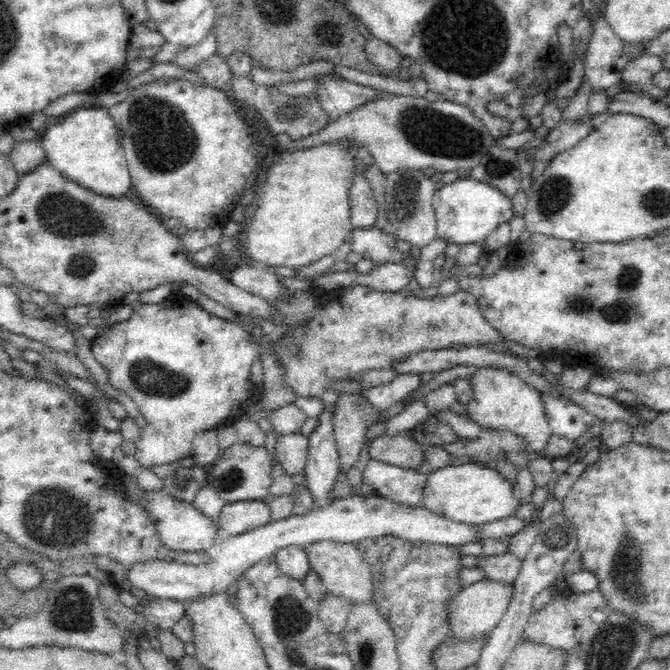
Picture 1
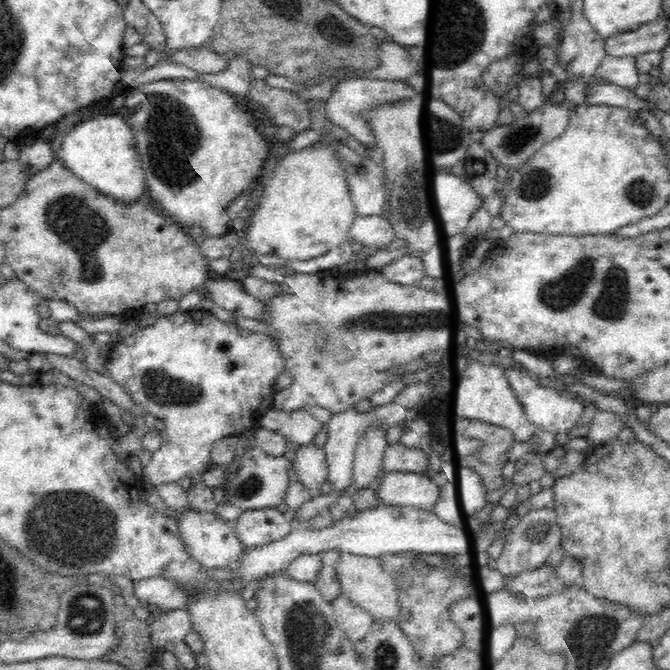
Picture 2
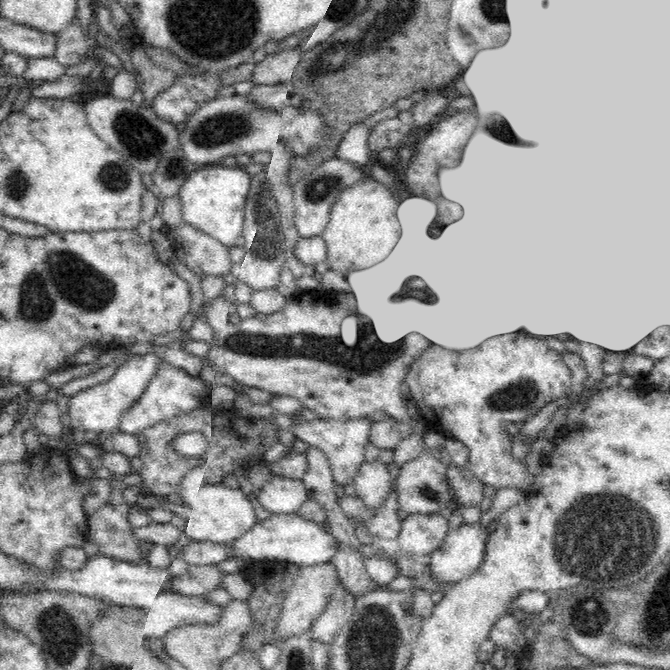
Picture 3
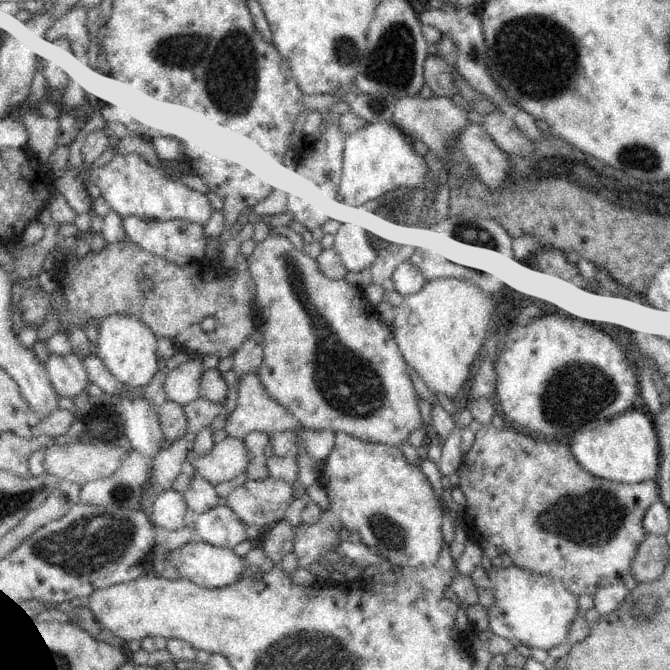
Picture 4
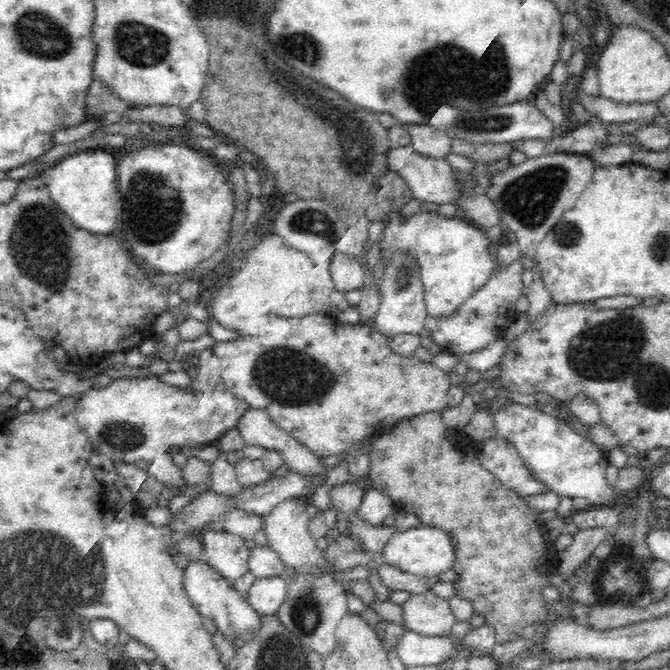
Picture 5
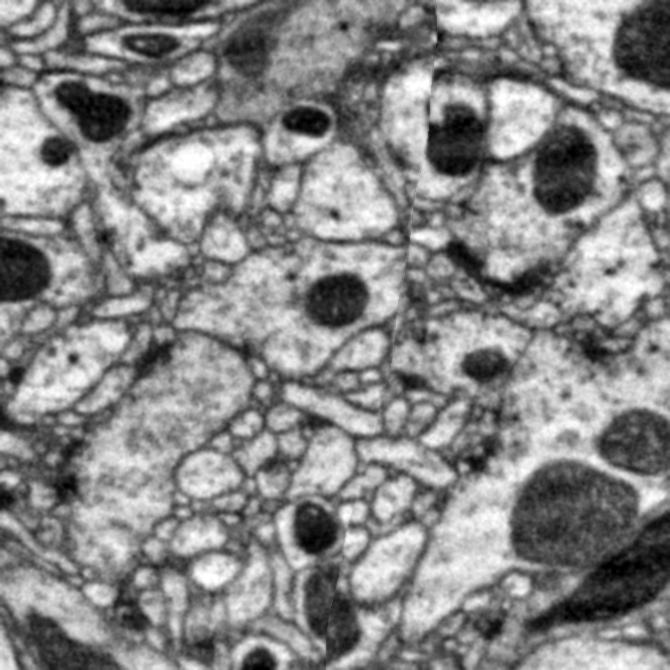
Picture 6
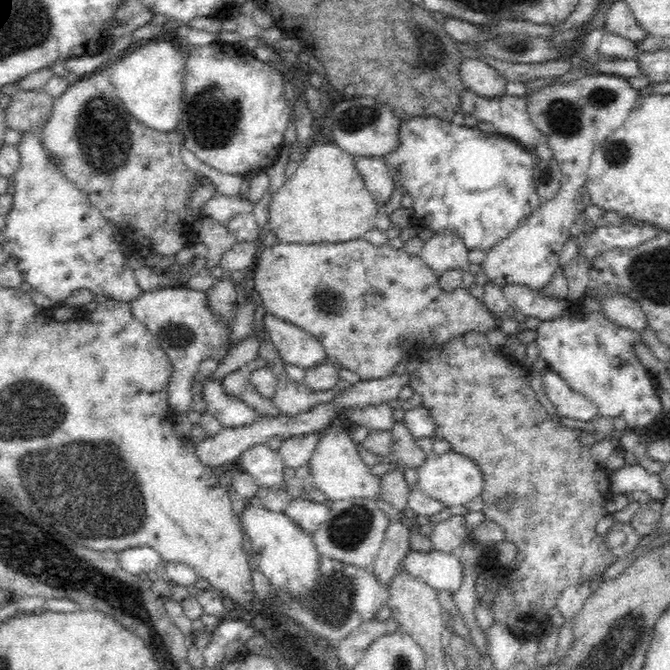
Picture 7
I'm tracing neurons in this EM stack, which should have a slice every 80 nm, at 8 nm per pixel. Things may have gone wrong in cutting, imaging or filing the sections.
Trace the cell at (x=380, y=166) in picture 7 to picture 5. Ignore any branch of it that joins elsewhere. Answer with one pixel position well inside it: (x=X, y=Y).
(x=347, y=273)

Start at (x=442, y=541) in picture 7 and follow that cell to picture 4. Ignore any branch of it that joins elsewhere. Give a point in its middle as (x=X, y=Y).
(x=67, y=378)

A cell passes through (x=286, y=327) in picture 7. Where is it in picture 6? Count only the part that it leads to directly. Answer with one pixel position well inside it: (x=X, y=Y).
(x=367, y=349)

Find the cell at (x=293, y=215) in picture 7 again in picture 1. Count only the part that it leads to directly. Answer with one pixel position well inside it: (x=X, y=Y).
(x=302, y=214)

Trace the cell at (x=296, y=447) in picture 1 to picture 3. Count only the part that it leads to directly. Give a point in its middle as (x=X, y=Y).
(x=371, y=483)

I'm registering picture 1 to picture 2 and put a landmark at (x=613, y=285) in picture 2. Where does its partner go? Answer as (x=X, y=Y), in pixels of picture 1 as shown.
(x=632, y=293)

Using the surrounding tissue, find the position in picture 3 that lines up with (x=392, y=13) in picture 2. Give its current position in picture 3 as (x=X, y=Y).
(x=289, y=10)

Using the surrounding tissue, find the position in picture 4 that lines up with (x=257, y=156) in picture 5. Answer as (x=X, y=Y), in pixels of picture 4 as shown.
(x=574, y=260)

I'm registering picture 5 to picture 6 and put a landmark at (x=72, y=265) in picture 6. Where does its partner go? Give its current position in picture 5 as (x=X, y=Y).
(x=551, y=347)

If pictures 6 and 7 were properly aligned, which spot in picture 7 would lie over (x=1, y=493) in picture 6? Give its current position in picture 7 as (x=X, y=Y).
(x=664, y=497)

